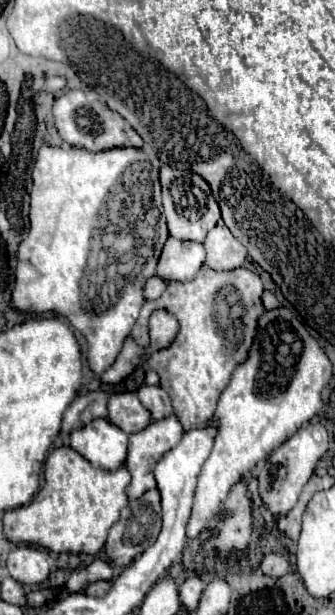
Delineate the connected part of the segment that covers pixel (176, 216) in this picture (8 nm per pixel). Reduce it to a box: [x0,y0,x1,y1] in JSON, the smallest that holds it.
[160,165,220,241]

